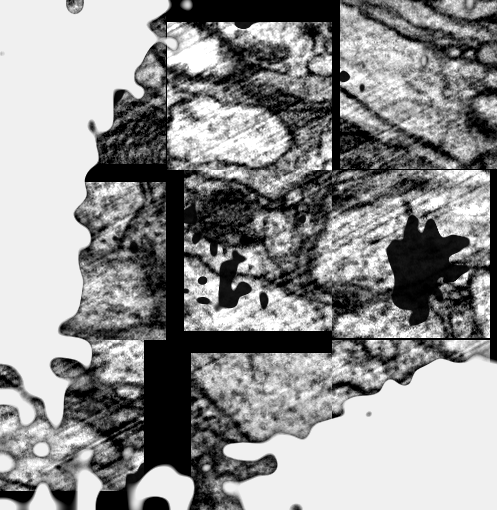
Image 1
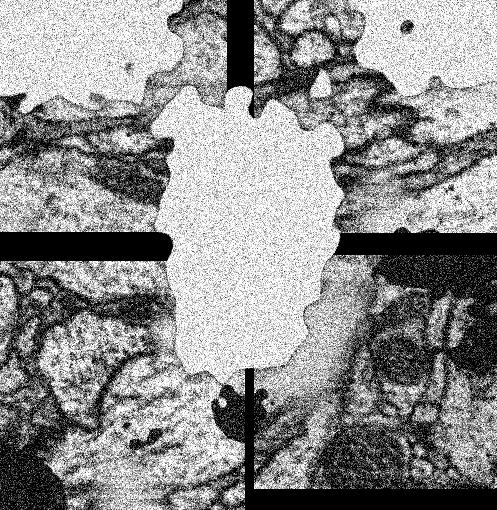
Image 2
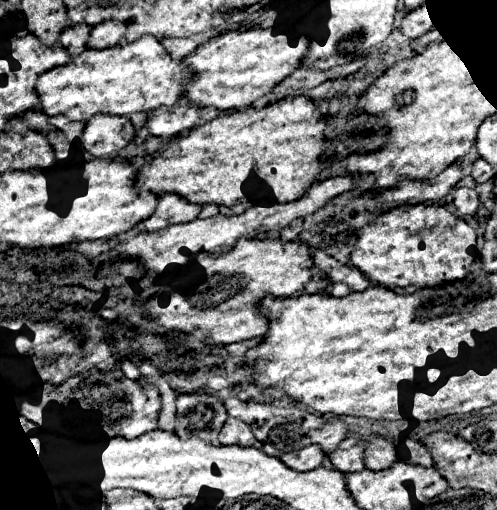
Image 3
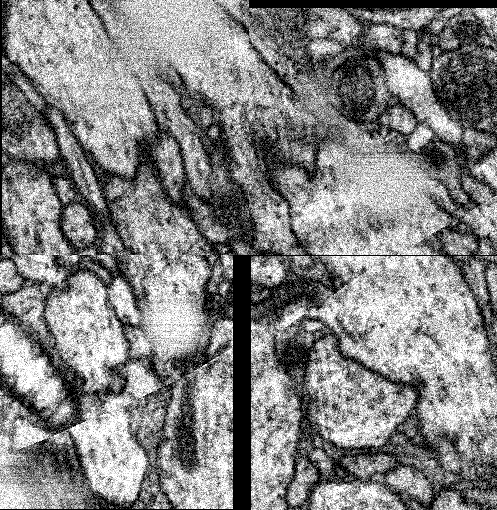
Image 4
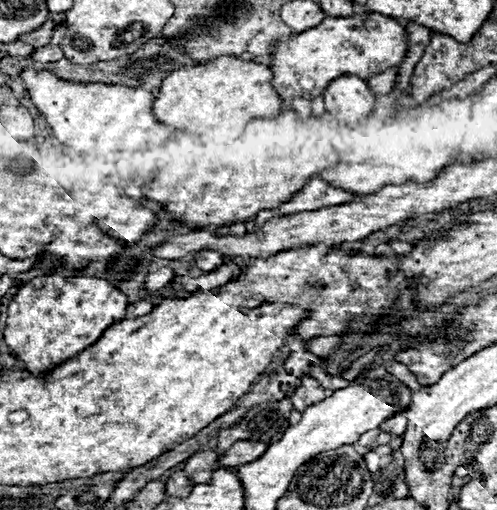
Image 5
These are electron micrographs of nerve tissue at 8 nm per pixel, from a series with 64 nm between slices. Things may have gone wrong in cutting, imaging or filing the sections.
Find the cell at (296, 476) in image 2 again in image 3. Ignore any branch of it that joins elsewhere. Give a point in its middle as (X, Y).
(394, 494)

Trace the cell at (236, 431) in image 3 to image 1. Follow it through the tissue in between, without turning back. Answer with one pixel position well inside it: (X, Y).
(148, 71)

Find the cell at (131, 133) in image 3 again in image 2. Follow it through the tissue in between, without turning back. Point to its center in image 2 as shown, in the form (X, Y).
(311, 49)

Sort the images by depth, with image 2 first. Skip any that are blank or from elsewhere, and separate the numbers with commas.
2, 1, 4, 5, 3

